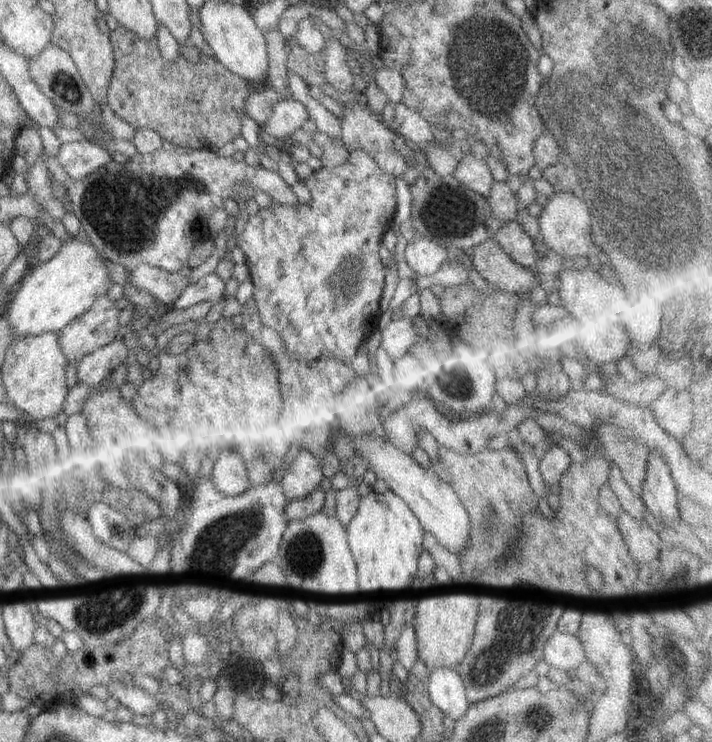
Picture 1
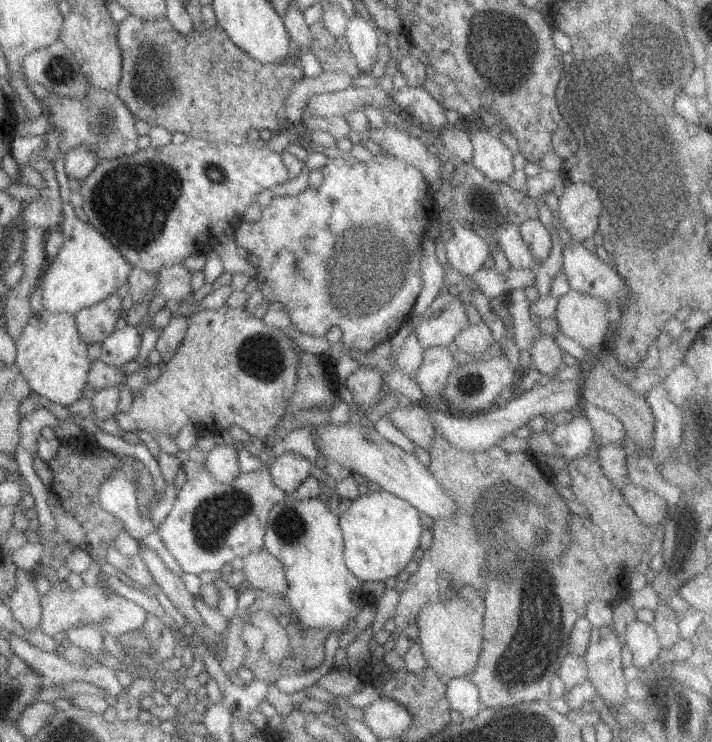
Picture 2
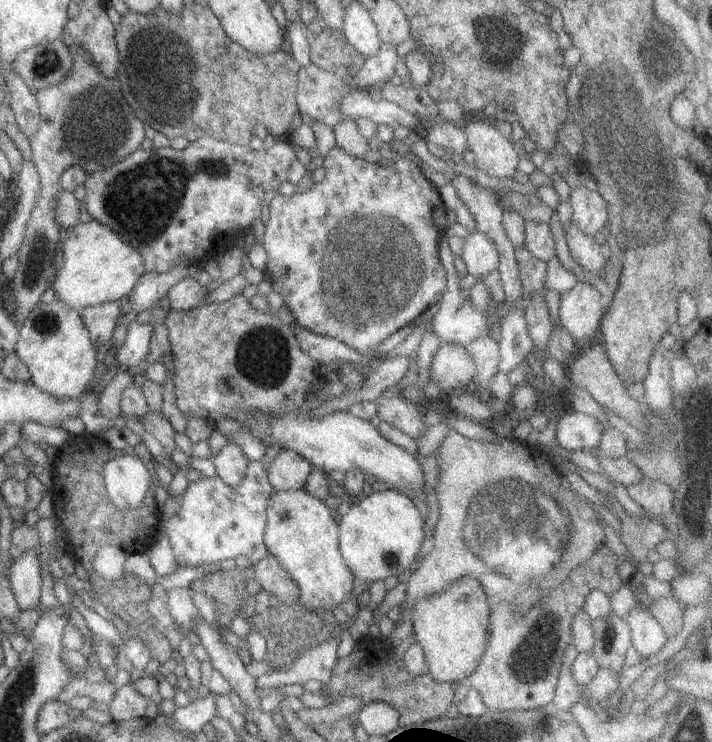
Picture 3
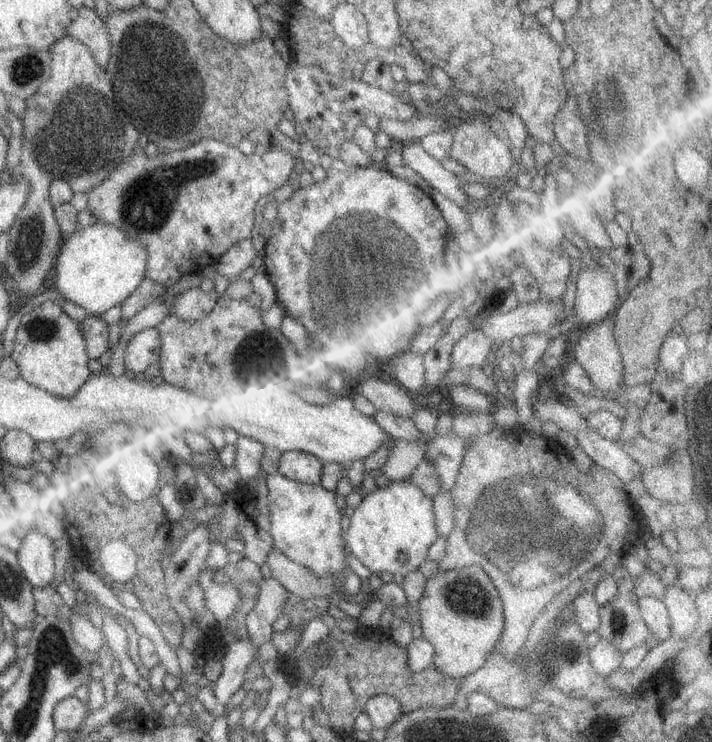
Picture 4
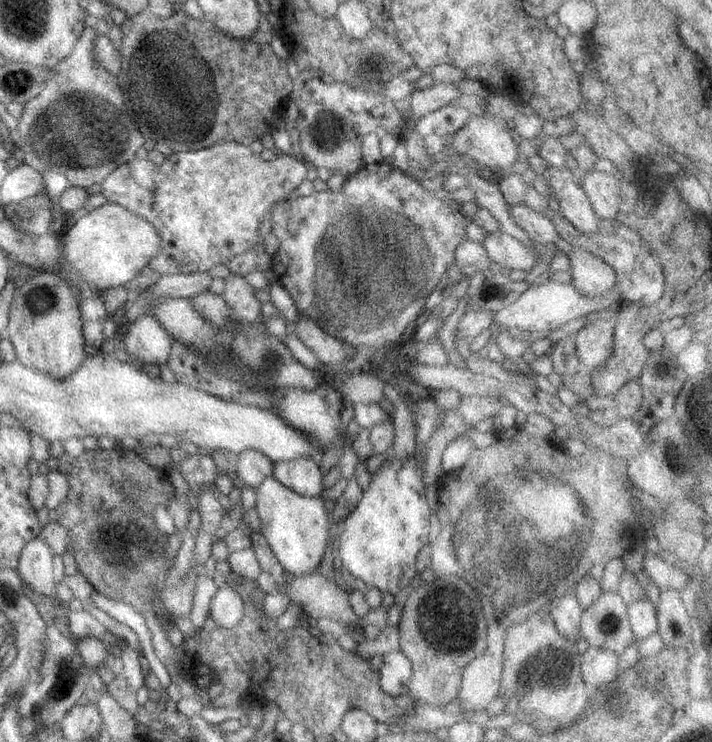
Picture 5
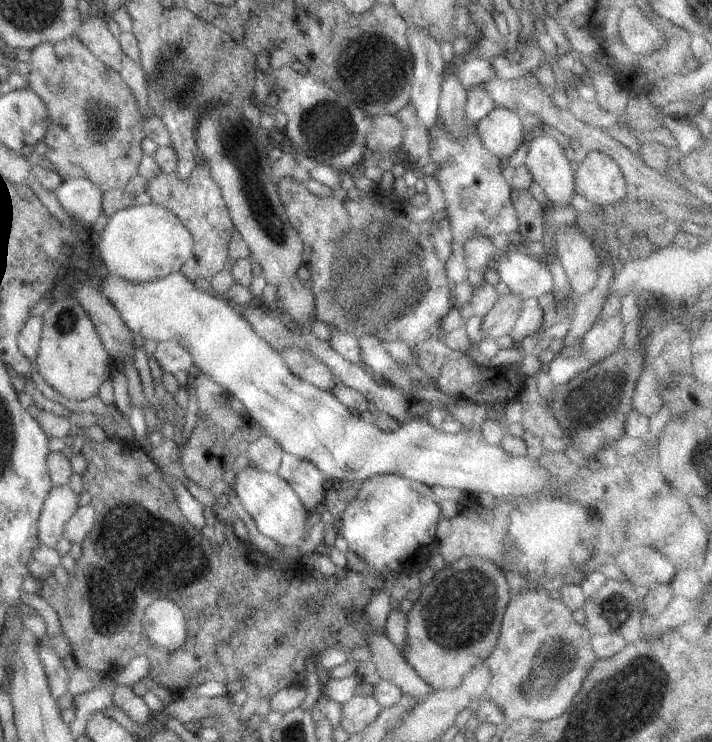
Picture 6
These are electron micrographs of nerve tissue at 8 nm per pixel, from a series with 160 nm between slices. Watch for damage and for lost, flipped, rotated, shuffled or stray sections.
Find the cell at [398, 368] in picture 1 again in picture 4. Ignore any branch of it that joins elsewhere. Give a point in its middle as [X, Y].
[470, 353]

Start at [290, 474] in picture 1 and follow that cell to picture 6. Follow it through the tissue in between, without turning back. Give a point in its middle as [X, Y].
[306, 481]

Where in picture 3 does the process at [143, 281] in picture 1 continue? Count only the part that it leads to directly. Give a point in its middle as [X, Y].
[187, 294]

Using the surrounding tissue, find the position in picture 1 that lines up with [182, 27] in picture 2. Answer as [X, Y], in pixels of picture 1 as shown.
[165, 34]

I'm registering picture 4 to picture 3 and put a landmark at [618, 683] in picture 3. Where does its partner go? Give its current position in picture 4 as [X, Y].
[626, 678]

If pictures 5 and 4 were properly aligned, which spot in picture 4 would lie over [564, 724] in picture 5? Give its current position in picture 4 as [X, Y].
[580, 706]

